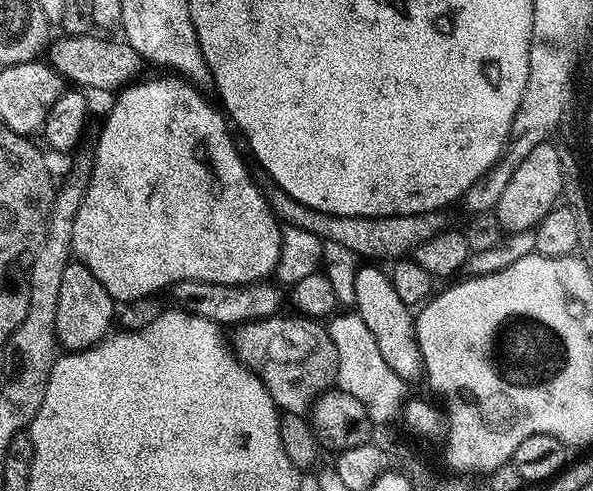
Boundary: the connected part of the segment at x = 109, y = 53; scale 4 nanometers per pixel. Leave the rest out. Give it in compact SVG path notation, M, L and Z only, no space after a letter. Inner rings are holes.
M60 35L60 40L50 45L49 63L63 77L64 81L73 83L80 89L100 88L103 92L114 93L124 86L132 83L140 75L142 68L145 68L145 61L126 42L119 44L115 40L106 40L103 36L82 36ZM80 84L80 85L79 85ZM115 88L115 89L114 89Z

